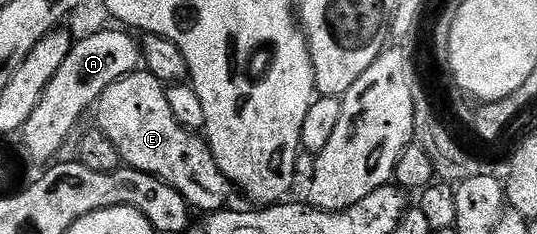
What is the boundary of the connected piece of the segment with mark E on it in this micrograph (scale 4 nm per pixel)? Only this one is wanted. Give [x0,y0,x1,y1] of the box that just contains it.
[95,69,243,213]

